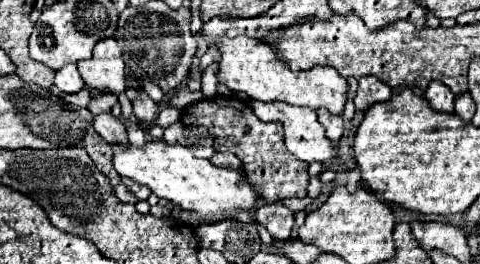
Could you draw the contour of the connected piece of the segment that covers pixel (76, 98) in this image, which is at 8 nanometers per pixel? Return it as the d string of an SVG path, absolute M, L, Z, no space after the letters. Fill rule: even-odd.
M53 87L53 89L51 89L51 93L53 93L53 95L57 95L57 97L61 97L61 99L65 99L67 103L71 103L71 105L79 105L79 107L87 107L89 99L93 97L93 95L91 95L91 91L87 91L87 89L81 89L79 93L69 95L69 93L61 93L61 91L57 91L57 89Z

